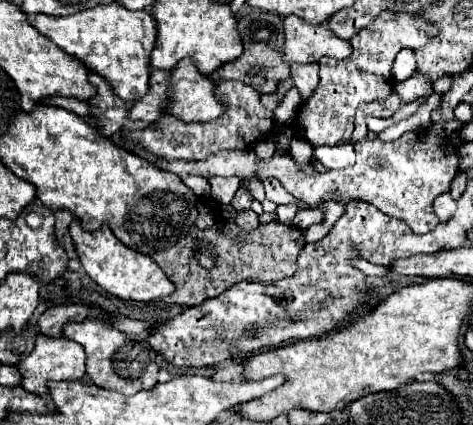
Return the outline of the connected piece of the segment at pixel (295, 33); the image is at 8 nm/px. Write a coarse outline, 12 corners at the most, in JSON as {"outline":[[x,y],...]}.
{"outline":[[285,16],[283,60],[319,62],[347,58],[347,40],[335,38],[327,24],[311,26]]}

